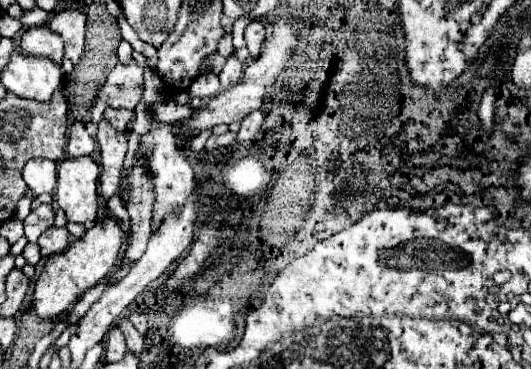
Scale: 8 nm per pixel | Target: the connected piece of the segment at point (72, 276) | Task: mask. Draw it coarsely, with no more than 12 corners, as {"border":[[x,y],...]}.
{"border":[[107,215],[35,283],[43,319],[69,311],[117,265],[121,223]]}

